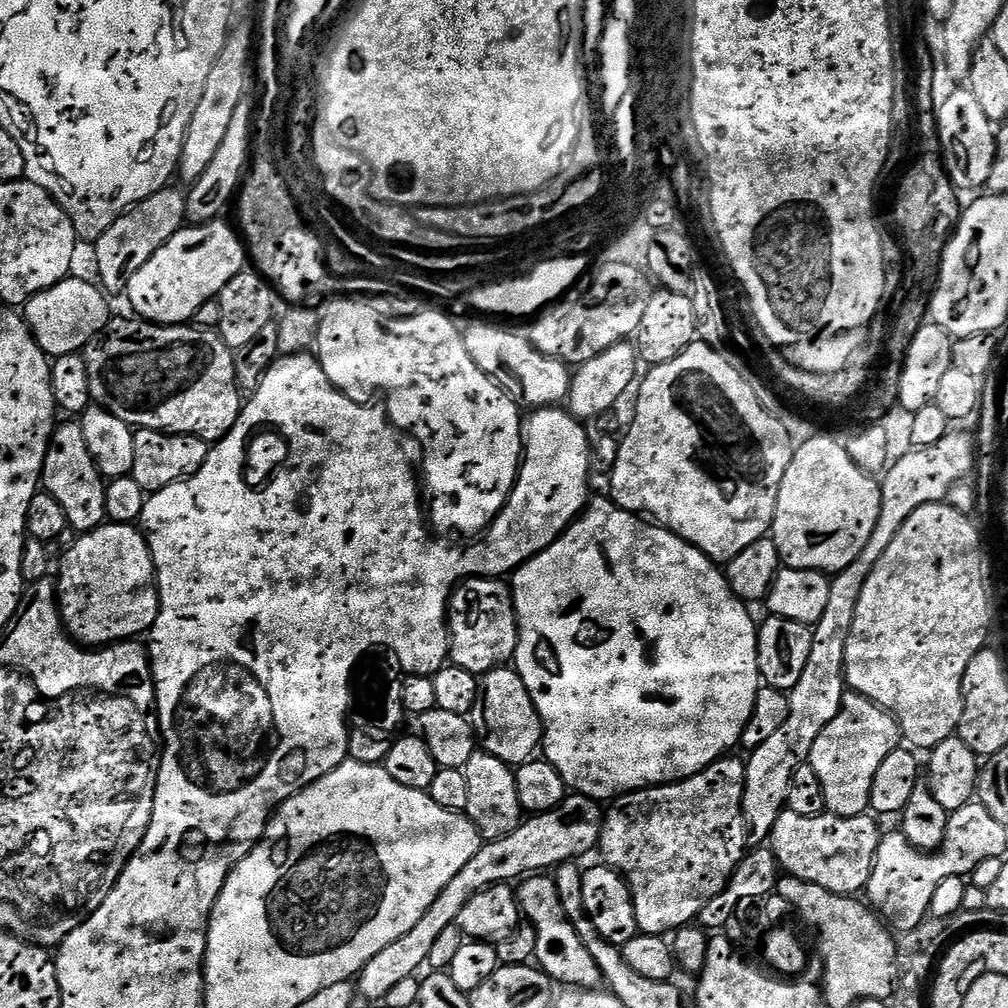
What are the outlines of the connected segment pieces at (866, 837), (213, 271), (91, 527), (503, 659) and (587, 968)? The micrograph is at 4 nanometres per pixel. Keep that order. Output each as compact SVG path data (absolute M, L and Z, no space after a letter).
M786 810L778 818L778 822L774 822L770 847L776 855L776 861L787 875L814 882L814 886L822 886L822 890L830 890L839 896L855 897L867 889L876 851L880 845L882 828L875 822L877 823L868 814L825 814L814 818L802 818L802 814Z
M227 219L211 220L209 224L193 224L185 226L179 232L175 232L169 240L130 278L126 289L126 297L132 303L132 308L139 319L150 324L162 324L165 326L184 326L192 320L200 311L204 304L208 304L219 297L220 292L239 272L246 268L246 249L243 239L238 235L237 229L231 223L227 224Z
M78 422L55 425L52 441L48 443L48 453L44 459L43 491L58 498L58 506L66 510L68 526L83 534L92 532L105 523L106 480L101 476L94 458L90 454L90 446L86 446L86 434L82 434L82 426Z
M469 578L463 581L452 593L452 601L448 604L448 635L450 660L455 667L473 672L478 678L485 672L505 667L515 657L520 637L511 587L500 578Z
M532 874L519 887L515 889L515 894L520 901L523 919L532 924L538 934L535 963L540 971L545 972L557 985L564 984L560 986L568 990L599 989L604 984L604 975L602 970L598 970L598 962L594 962L590 950L586 950L582 938L578 938L578 930L574 930L566 918L566 910L562 910L562 901L558 898L555 879L548 874Z

